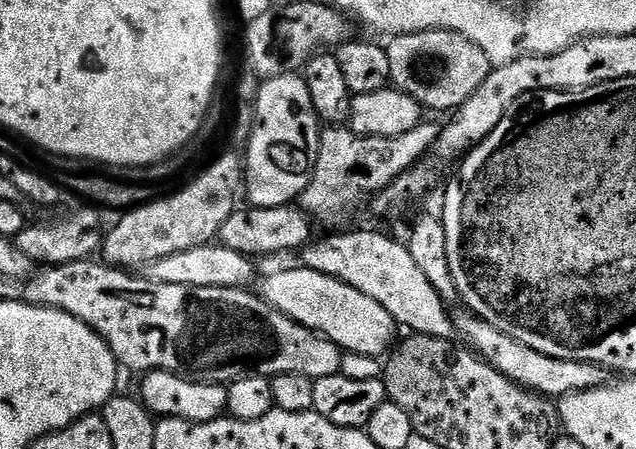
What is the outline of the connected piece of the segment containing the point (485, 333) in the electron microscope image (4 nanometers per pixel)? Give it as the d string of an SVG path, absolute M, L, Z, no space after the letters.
M459 308L459 311L456 309L453 317L456 331L468 338L466 341L493 369L501 372L509 380L516 382L518 386L542 394L545 398L558 400L570 394L585 392L598 386L606 386L612 381L612 371L605 366L598 366L592 362L582 362L581 360L561 360L557 356L537 352L537 348L529 348L529 344L521 344L521 340L501 332L484 318L470 313L466 309Z

